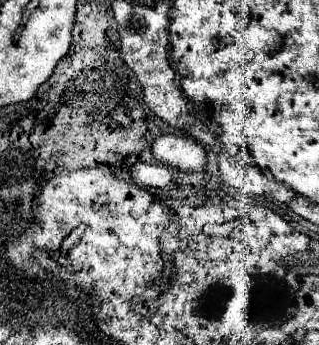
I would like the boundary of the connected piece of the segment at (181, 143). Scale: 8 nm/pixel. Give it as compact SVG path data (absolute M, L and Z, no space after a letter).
M165 133L153 141L153 155L169 165L177 167L179 171L201 171L205 165L205 149L201 143L187 135Z

